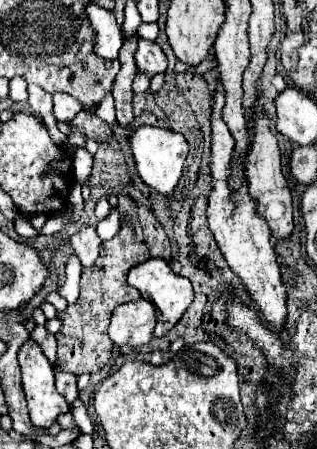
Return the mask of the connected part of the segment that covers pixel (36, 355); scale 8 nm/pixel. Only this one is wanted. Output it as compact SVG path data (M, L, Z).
M27 341L19 351L19 365L23 373L23 391L29 405L31 423L37 427L55 425L61 413L67 413L71 407L63 395L55 389L55 373L41 347L35 341Z

